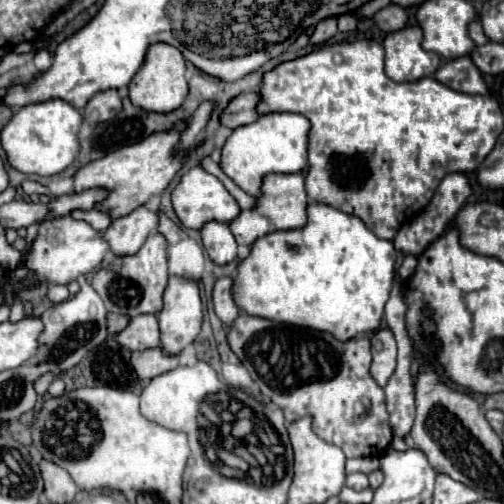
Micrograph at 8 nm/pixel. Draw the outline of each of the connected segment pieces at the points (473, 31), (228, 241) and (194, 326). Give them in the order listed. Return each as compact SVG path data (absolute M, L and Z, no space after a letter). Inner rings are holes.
M478 16L470 22L468 32L470 32L470 38L472 38L476 44L486 44L486 42L488 42L488 38L486 38L484 32L482 32L482 24L480 24L480 18L478 18Z
M206 222L200 228L200 234L214 264L228 264L236 258L236 240L226 222Z
M168 278L168 286L164 290L164 308L158 314L158 326L160 326L160 348L166 352L166 356L178 356L188 344L196 340L202 326L202 302L198 284L192 278Z

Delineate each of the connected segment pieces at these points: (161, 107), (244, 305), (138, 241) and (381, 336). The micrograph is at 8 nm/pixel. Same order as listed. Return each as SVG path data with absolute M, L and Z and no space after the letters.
M164 42L152 44L146 52L146 60L144 60L142 68L134 74L134 80L128 86L128 96L134 106L140 106L144 110L164 112L164 114L172 112L184 102L184 98L188 94L188 84L186 84L184 74L186 74L186 64L184 64L180 50L176 50L174 46L164 44Z
M308 204L306 214L308 222L304 228L278 230L254 240L250 254L238 264L238 276L232 288L234 302L250 316L330 332L342 342L356 334L378 330L394 280L396 250L392 242L376 238L360 218L326 204Z
M140 206L128 216L114 220L108 230L102 232L102 236L106 236L106 242L110 244L114 256L132 256L140 250L144 240L152 232L156 232L156 226L158 214L150 212L146 206Z
M380 328L372 338L372 364L370 376L380 388L386 386L396 368L396 340L390 328Z

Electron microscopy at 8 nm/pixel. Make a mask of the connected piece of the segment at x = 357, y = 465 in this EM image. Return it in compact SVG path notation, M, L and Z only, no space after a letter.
M348 458L346 464L350 464L352 472L362 472L362 474L370 474L372 470L380 468L378 460L364 460L364 458Z

